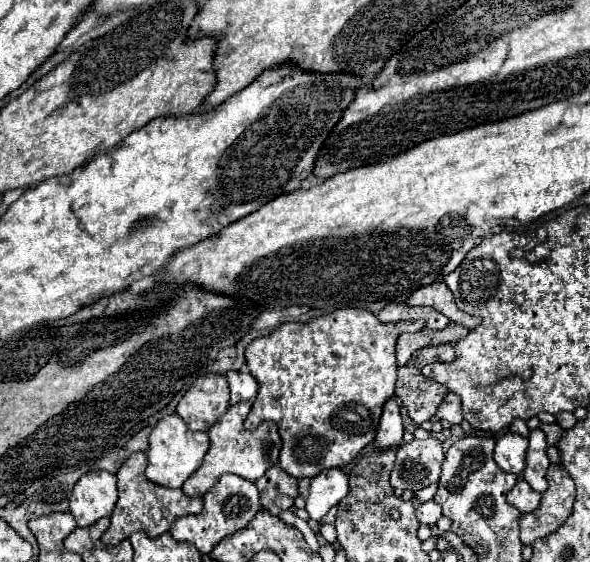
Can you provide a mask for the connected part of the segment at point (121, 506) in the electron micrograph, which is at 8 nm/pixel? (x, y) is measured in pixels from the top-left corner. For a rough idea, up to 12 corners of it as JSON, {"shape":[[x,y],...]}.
{"shape":[[146,453],[118,469],[118,503],[102,543],[166,533],[202,511],[200,497],[156,485]]}

